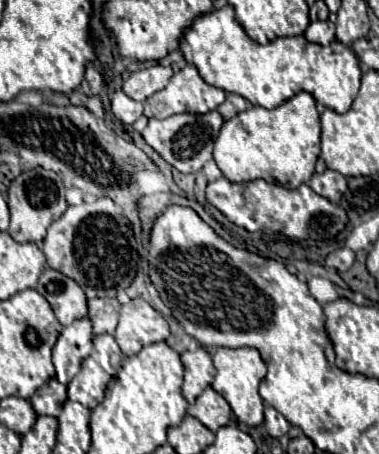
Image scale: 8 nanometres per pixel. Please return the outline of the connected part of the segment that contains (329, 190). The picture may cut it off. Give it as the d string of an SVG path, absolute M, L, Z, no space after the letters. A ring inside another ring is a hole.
M326 170L322 174L314 174L308 184L318 196L328 198L330 202L338 202L342 194L348 190L346 178L334 170Z

